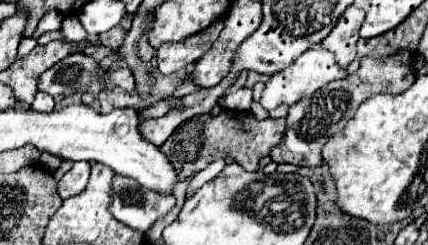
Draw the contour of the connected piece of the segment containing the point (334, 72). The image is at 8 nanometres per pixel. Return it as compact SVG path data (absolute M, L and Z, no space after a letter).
M318 45L318 47L312 47L306 53L302 53L290 67L286 67L284 71L272 75L266 81L266 87L264 87L262 97L260 97L260 105L266 111L276 109L278 105L294 105L296 101L300 101L302 97L312 95L314 91L318 91L326 83L330 83L334 79L344 79L344 77L346 77L346 69L340 69L334 61L334 55Z

